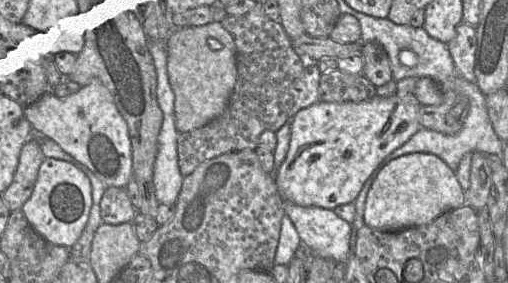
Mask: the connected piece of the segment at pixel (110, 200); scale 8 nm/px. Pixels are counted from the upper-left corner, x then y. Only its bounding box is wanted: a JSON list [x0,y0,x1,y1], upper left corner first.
[100,187,137,225]

